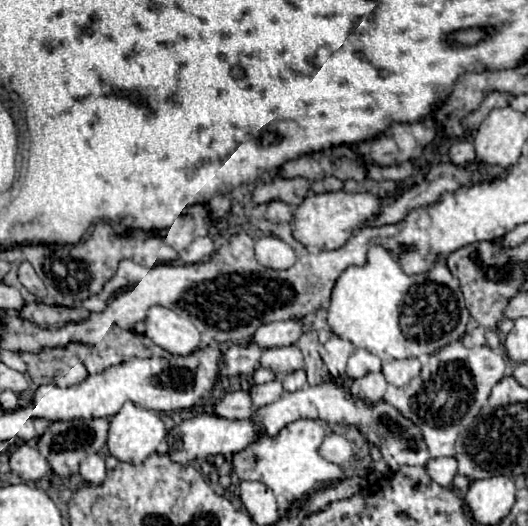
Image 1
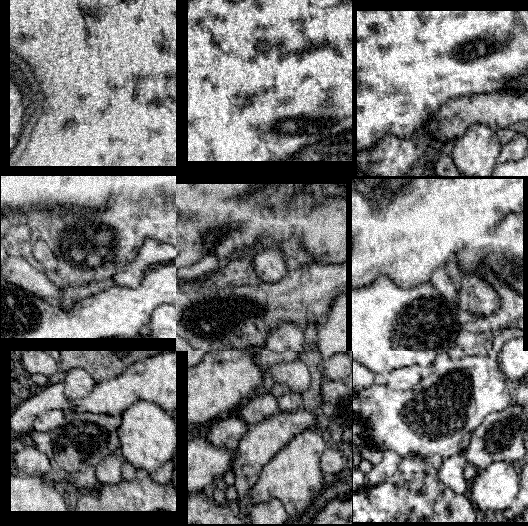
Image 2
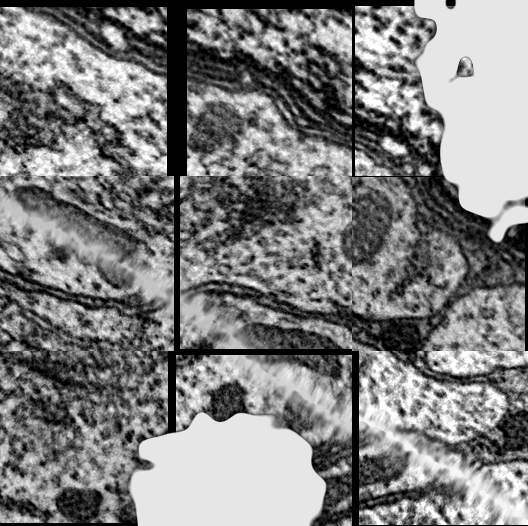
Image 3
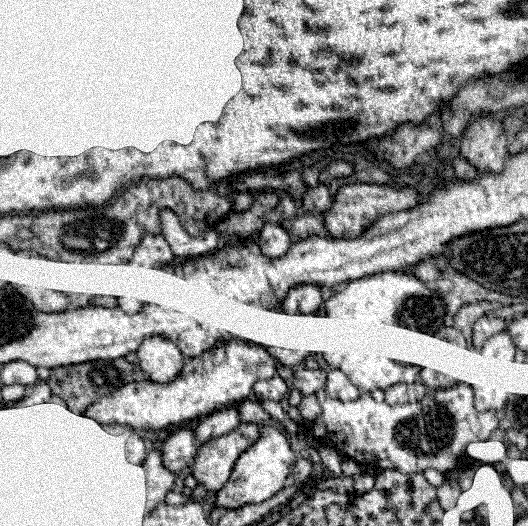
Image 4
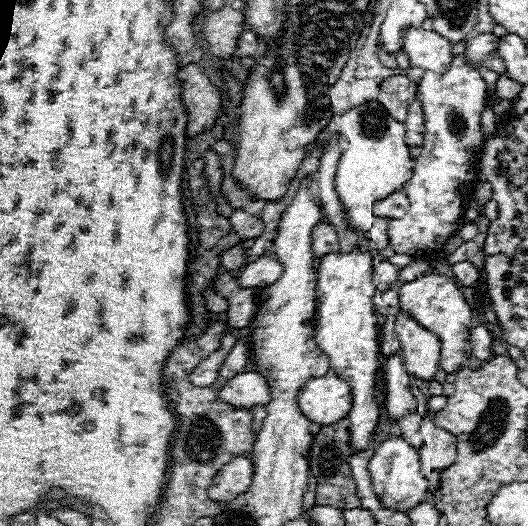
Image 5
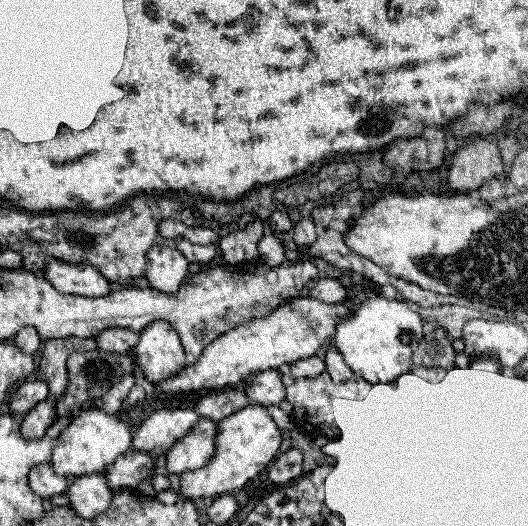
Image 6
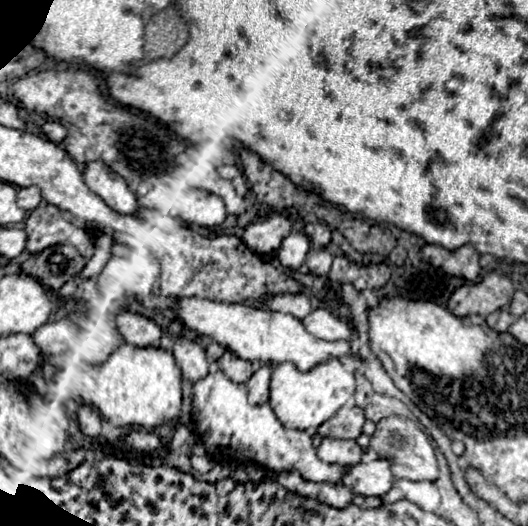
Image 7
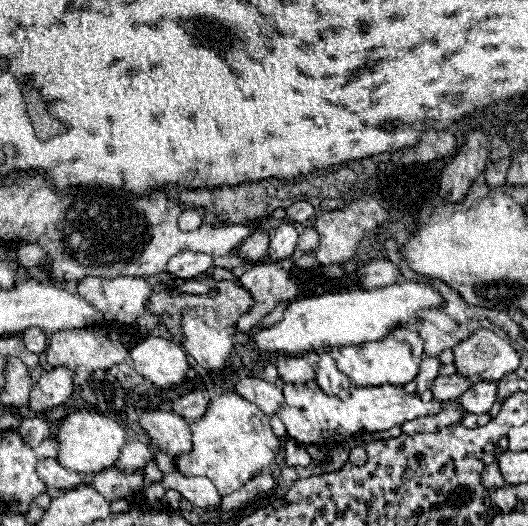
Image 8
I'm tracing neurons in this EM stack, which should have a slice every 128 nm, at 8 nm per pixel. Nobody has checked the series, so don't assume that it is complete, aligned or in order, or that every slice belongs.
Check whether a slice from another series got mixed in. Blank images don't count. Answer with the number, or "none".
3

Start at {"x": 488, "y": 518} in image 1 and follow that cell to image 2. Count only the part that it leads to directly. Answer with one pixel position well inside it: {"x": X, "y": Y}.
{"x": 494, "y": 490}

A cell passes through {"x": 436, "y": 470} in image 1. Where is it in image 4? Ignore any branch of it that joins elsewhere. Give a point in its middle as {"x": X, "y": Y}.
{"x": 451, "y": 497}

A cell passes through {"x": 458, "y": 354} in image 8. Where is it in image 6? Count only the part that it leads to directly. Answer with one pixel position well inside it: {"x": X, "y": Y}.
{"x": 484, "y": 339}

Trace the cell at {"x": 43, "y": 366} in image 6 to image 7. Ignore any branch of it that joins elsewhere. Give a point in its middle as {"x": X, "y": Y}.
{"x": 46, "y": 229}

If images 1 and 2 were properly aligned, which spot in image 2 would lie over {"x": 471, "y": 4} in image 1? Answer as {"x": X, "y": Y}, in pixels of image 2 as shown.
{"x": 451, "y": 24}

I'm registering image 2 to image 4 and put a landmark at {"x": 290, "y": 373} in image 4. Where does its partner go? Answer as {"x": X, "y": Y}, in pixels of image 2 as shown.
{"x": 309, "y": 363}

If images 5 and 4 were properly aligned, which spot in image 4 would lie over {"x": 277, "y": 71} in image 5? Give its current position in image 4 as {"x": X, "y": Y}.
{"x": 454, "y": 214}

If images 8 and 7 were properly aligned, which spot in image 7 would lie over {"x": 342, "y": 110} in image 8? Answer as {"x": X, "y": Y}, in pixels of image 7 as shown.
{"x": 424, "y": 175}

